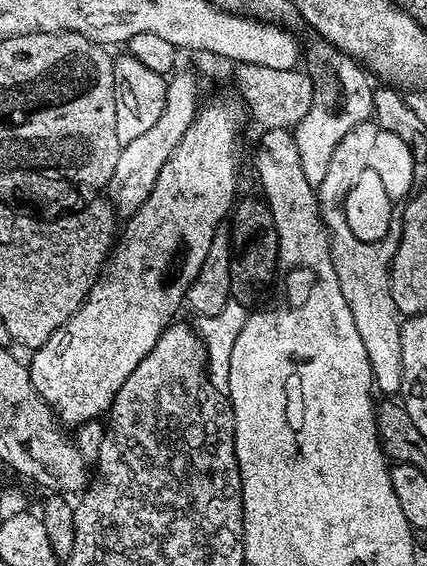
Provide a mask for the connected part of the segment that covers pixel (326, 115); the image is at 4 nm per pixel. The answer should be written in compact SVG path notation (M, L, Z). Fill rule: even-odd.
M316 41L312 47L312 52L307 52L306 70L310 81L314 85L314 98L310 100L310 110L306 117L298 121L292 131L294 145L298 145L298 161L302 164L302 173L306 176L309 185L319 188L322 177L326 177L326 169L338 141L342 141L347 135L359 128L360 124L367 123L373 118L372 93L374 90L374 79L371 74L351 55L344 51L339 51L330 43Z

